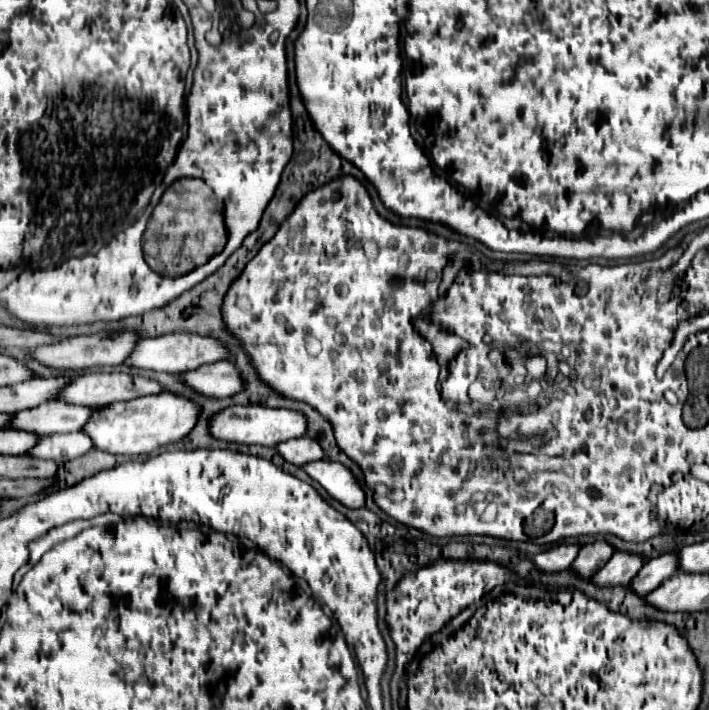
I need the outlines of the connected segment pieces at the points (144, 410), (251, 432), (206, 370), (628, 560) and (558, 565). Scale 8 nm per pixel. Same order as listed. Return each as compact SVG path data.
M157 393L143 395L131 401L115 401L103 407L95 407L87 425L83 425L83 433L89 435L93 447L105 453L115 455L147 455L157 447L171 445L195 427L199 417L199 405L193 401L173 395L173 393Z
M233 405L227 407L219 413L215 413L209 419L209 433L215 439L221 441L233 441L233 443L247 443L247 445L265 445L265 447L275 447L279 441L295 439L305 435L305 421L303 415L297 411L289 409L271 409L271 407L261 407L261 405Z
M215 361L211 365L201 365L193 371L181 373L183 383L191 387L195 393L201 393L205 397L221 399L231 397L243 389L241 377L229 361Z
M615 553L603 569L599 569L593 577L591 583L597 587L627 587L631 577L643 567L643 559L631 553Z
M557 545L543 553L537 553L531 557L531 563L541 573L561 573L571 567L571 561L575 561L579 547L577 545Z

